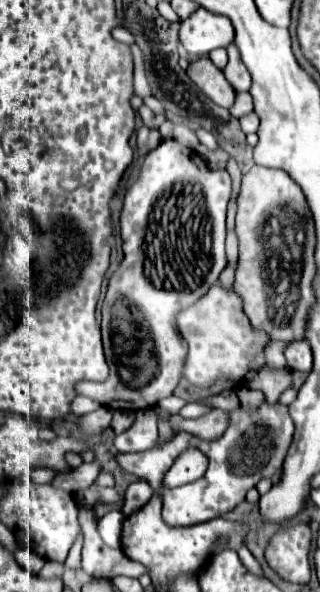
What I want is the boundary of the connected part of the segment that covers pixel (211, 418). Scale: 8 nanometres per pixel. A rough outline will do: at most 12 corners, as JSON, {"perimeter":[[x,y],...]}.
{"perimeter":[[212,410],[202,418],[168,418],[178,432],[190,432],[200,440],[216,440],[226,432],[230,414]]}

